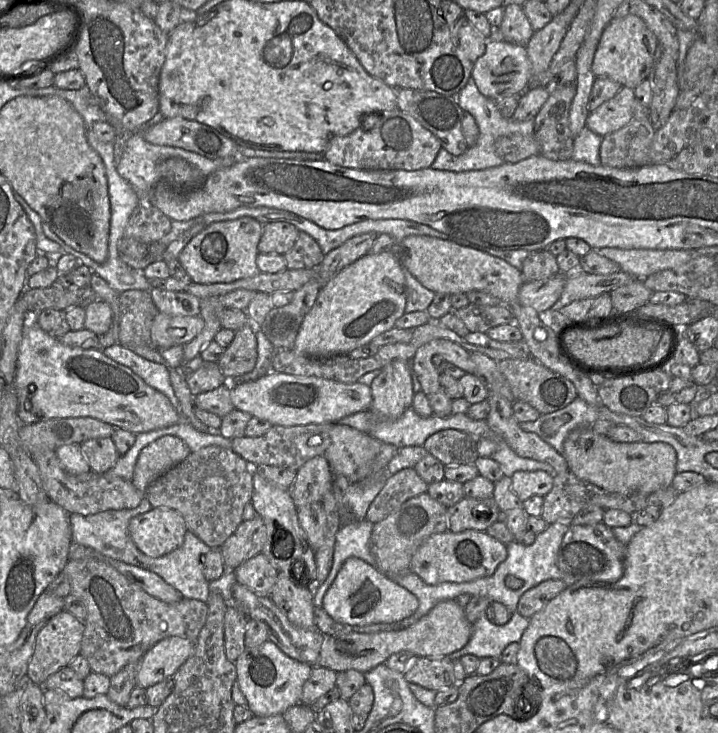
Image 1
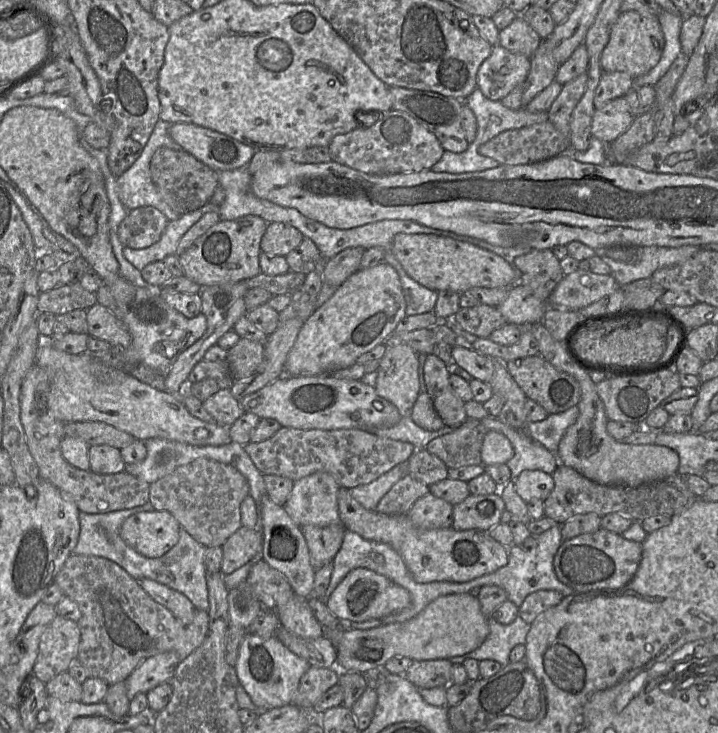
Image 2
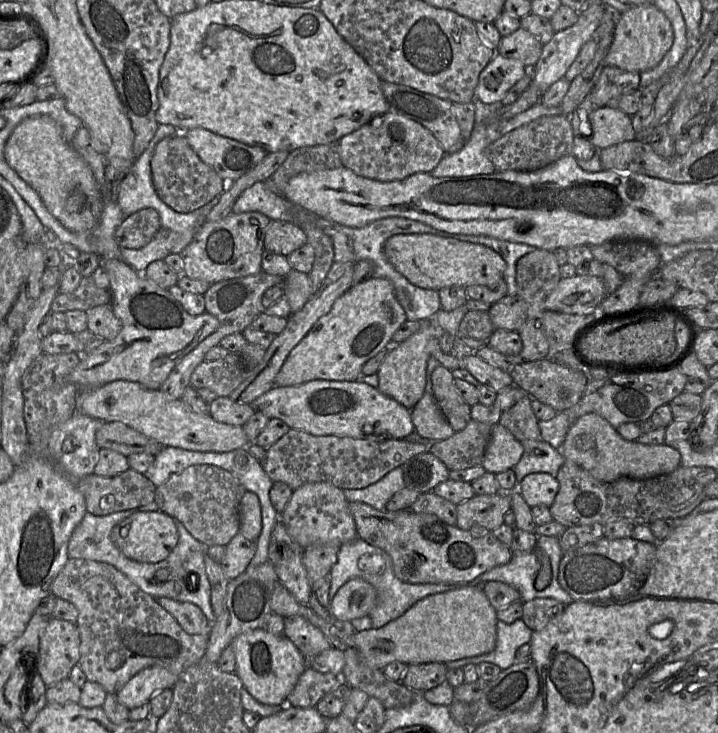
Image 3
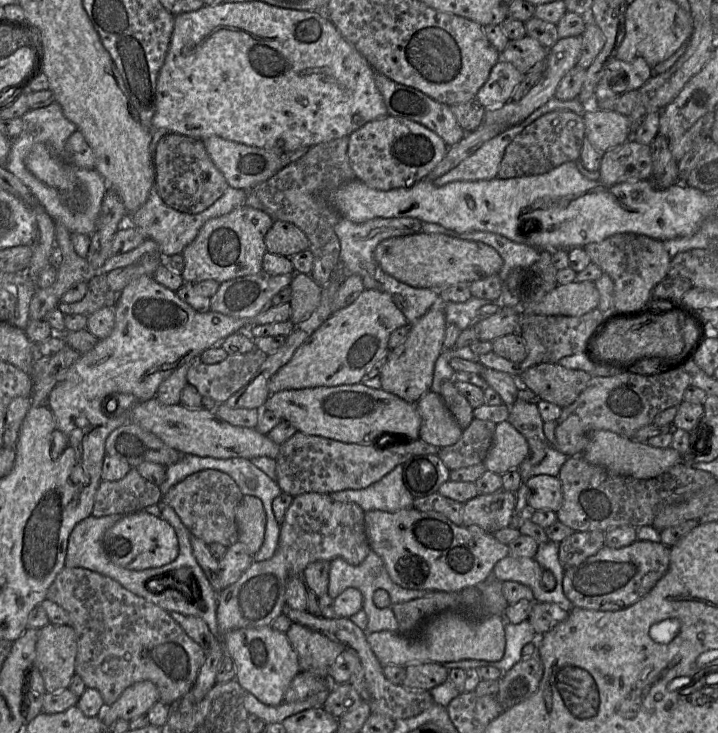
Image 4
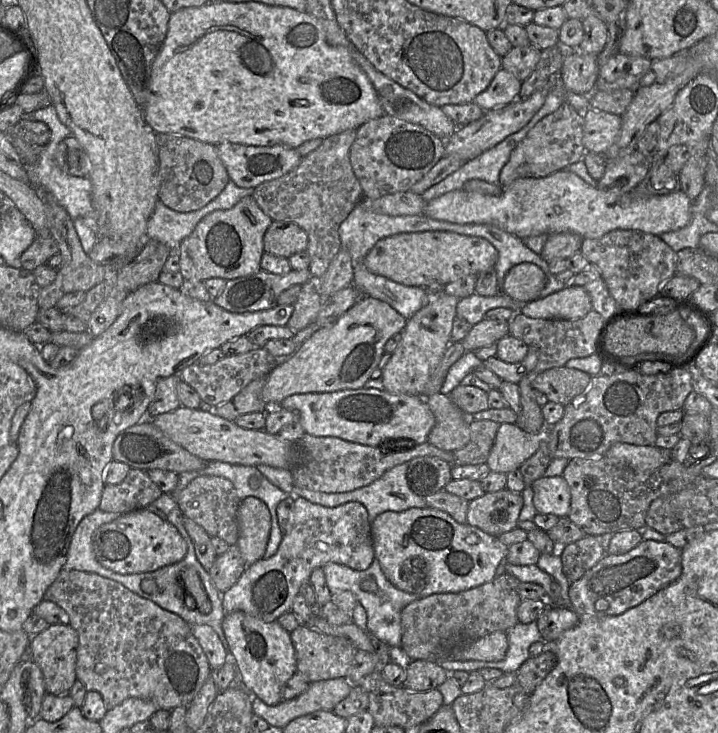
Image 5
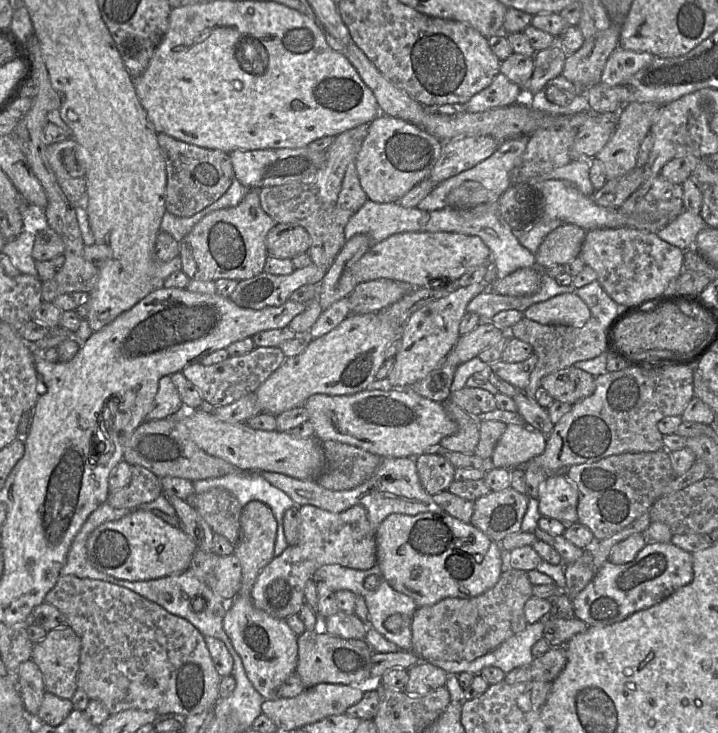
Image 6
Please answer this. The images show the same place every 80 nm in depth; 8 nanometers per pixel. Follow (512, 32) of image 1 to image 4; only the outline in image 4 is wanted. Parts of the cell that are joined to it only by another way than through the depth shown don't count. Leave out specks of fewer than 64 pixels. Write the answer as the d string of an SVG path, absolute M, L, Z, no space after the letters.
M526 35L518 40L509 40L501 52L501 59L513 64L525 75L536 63L545 60L546 55L547 48Z

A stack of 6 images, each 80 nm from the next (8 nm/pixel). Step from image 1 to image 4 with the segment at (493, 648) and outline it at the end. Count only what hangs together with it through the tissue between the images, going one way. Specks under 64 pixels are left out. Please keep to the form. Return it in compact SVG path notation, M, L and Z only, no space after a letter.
M528 620L518 624L505 623L505 653L502 659L498 661L465 659L456 662L445 662L442 664L447 670L461 668L464 670L470 668L479 668L483 666L492 666L501 670L503 673L510 670L517 662L521 660L522 648L527 643L532 643L539 635L535 632Z

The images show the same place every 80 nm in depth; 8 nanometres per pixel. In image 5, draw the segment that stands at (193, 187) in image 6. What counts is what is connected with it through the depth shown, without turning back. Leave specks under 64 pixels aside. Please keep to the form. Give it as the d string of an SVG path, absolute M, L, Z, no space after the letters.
M158 133L156 143L161 180L159 199L171 210L181 213L197 211L215 199L230 181L216 145L184 136Z

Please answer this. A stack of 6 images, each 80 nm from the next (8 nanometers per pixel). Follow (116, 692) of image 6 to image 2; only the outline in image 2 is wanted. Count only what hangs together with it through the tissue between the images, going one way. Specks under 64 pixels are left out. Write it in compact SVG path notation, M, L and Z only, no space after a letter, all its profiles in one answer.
M71 555L65 562L64 566L60 572L55 577L55 582L62 590L66 597L74 600L81 611L82 617L77 622L80 628L81 641L79 646L78 660L83 665L87 671L89 677L100 678L107 682L109 685L116 684L118 682L126 681L131 673L138 667L138 665L143 662L145 659L155 656L164 652L175 652L180 660L187 658L195 649L197 649L205 640L206 635L209 630L209 614L206 611L196 609L193 621L185 625L179 619L177 619L170 610L168 610L163 605L154 601L147 592L140 586L139 581L134 579L128 572L121 568L116 563L97 556L87 556L87 555Z

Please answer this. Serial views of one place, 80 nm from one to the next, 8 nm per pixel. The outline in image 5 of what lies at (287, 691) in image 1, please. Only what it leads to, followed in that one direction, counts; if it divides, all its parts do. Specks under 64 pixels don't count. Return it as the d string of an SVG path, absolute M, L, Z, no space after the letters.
M240 611L226 613L222 628L246 691L253 692L267 705L278 704L282 700L285 684L297 671L296 652L290 633L277 621L265 622Z

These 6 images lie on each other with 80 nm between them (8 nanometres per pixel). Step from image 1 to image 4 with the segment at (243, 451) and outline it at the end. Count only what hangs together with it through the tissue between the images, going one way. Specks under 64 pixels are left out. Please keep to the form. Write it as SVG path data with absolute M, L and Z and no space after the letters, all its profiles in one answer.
M297 431L279 445L279 454L275 459L275 481L282 492L293 497L310 492L330 494L342 490L360 490L378 482L397 465L403 465L412 457L437 454L439 450L438 447L421 439L397 438L397 441L380 439L377 439L379 444L354 444Z

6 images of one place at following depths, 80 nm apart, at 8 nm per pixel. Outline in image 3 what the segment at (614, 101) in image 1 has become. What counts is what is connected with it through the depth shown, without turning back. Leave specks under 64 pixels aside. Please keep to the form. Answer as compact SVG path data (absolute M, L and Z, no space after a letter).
M608 105L597 107L592 111L590 124L592 144L599 150L635 138L632 117Z

